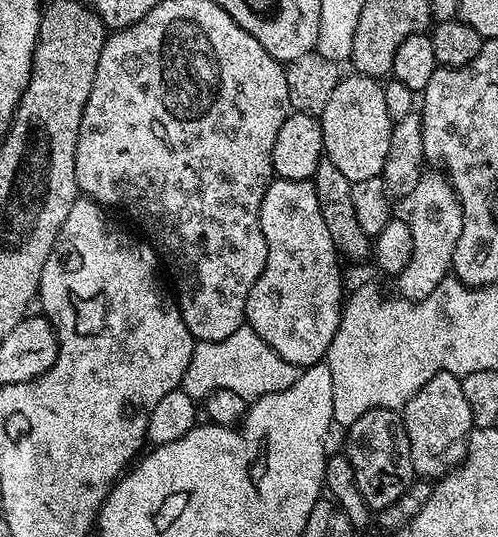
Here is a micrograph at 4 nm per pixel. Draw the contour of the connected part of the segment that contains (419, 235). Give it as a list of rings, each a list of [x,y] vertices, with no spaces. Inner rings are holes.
[[[423,172],[416,187],[408,196],[410,217],[408,224],[412,231],[412,259],[408,267],[396,274],[397,292],[405,300],[420,301],[447,280],[454,263],[456,243],[462,230],[462,208],[449,180],[441,172]]]

